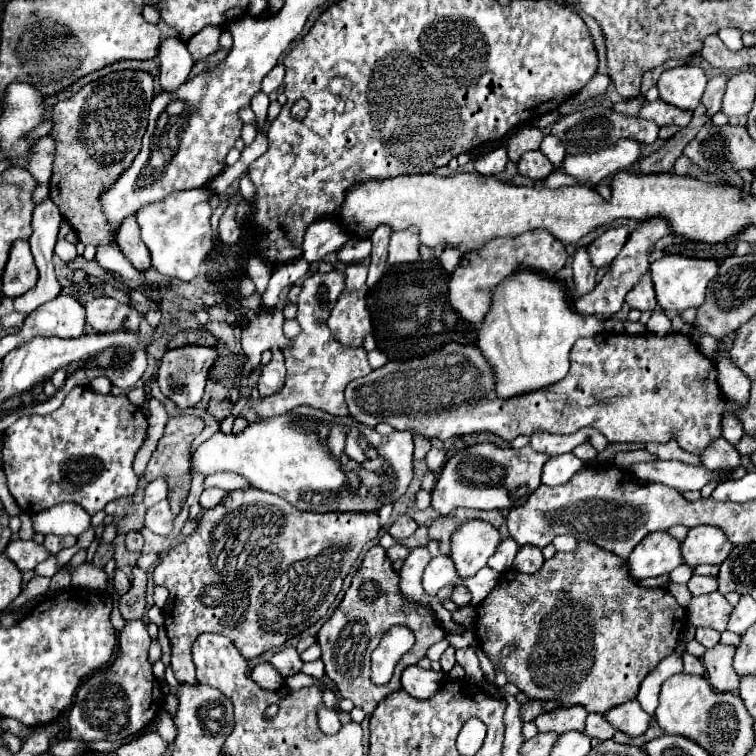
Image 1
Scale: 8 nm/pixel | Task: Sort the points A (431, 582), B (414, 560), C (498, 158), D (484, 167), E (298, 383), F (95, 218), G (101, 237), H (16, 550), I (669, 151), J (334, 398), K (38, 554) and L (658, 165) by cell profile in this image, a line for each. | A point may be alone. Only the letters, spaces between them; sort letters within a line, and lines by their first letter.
A
B
C D
E J
F G
H K
I L

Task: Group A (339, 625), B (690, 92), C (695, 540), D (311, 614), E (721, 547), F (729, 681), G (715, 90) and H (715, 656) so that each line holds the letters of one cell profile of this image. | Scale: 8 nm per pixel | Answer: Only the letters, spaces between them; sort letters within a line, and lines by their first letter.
A
B
C E
D
F H
G

